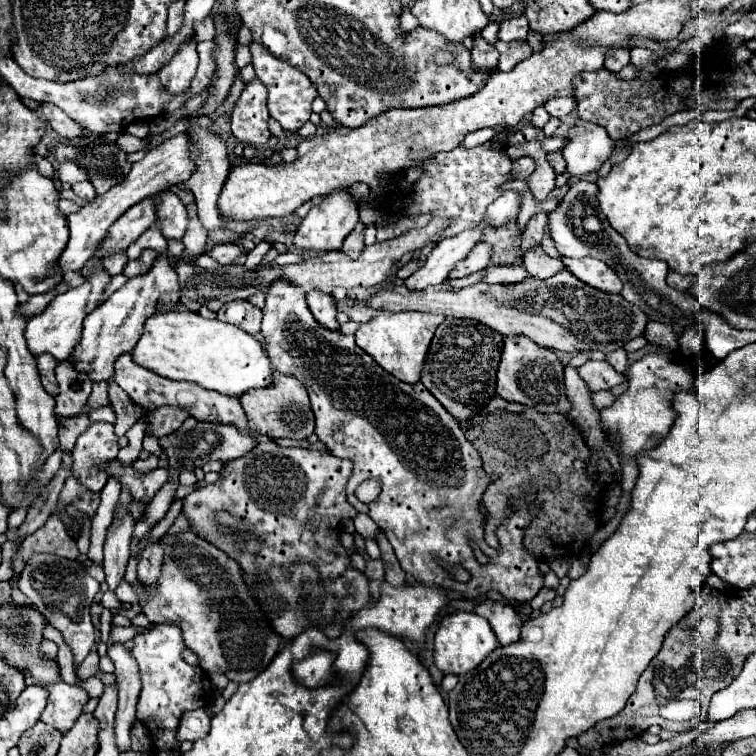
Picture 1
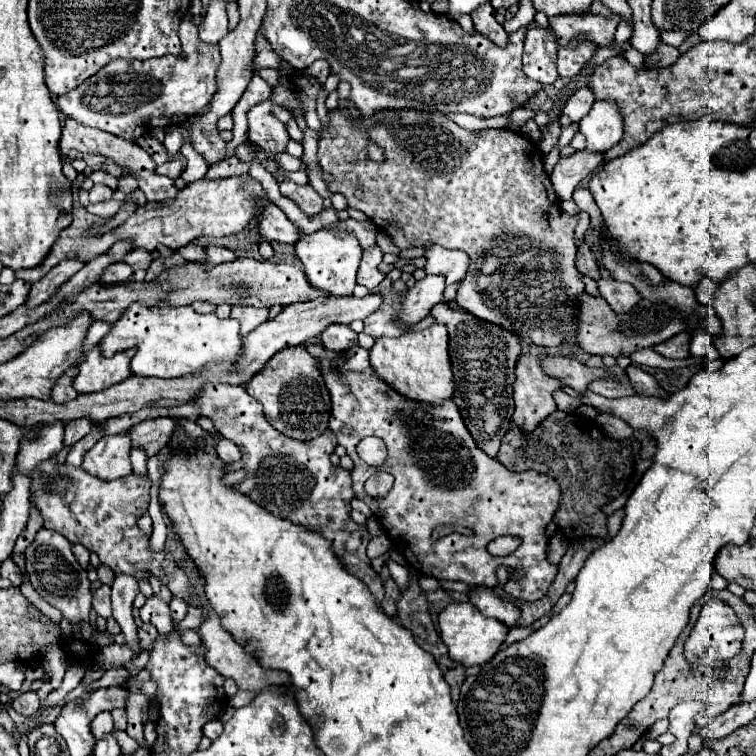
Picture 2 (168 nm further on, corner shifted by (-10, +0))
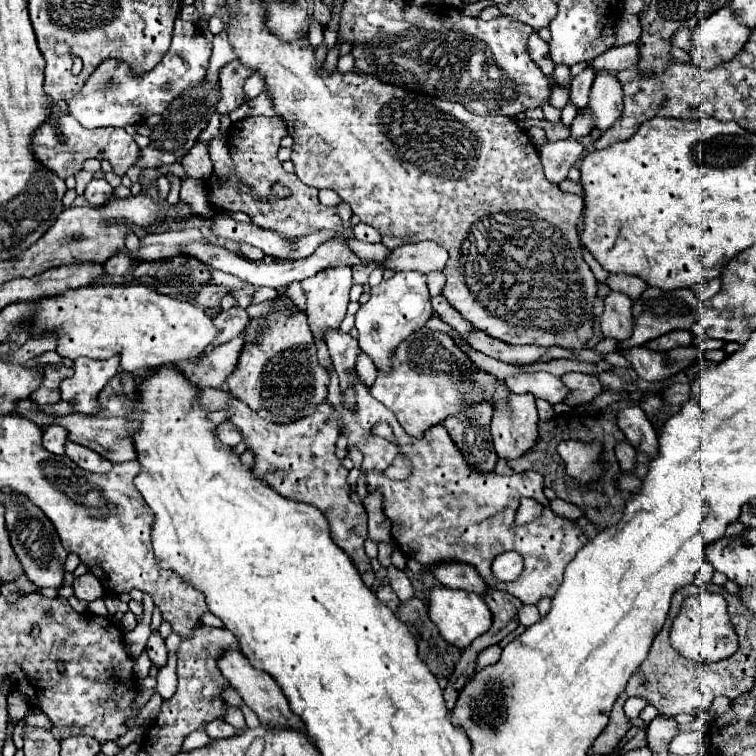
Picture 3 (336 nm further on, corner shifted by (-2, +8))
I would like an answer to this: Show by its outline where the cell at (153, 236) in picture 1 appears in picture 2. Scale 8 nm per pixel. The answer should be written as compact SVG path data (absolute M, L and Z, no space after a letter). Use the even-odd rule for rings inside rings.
M134 249L132 253L128 253L124 257L124 261L136 271L136 269L148 269L150 263L152 263L152 253L150 251L142 251L142 249Z

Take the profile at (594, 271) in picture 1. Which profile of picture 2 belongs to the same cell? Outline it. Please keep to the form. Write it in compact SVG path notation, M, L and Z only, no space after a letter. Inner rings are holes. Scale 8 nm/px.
M600 277L598 279L598 291L616 313L626 313L640 301L636 289L630 287L630 283L622 283L616 279Z

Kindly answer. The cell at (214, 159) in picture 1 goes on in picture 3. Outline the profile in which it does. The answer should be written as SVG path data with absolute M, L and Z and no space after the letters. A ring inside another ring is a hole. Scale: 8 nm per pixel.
M239 242L238 243L241 252L251 261L262 260L265 256L262 250L253 247L247 243Z

